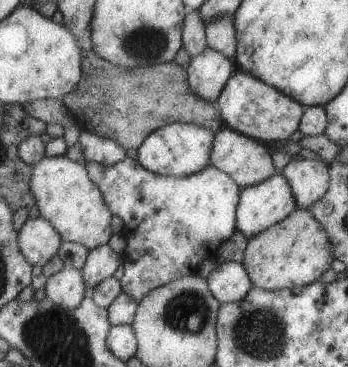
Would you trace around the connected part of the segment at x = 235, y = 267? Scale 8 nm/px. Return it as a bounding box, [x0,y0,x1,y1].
[206,261,253,304]

